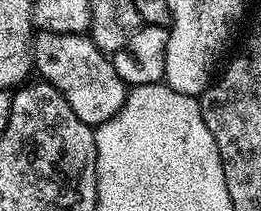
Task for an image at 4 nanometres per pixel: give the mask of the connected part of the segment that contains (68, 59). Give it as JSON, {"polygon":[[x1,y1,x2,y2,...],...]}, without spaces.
{"polygon":[[38,32,33,38,33,60,40,80,56,87,83,123,94,127,102,125,123,107,127,92,125,81,119,79,112,60,101,53,86,34]]}

